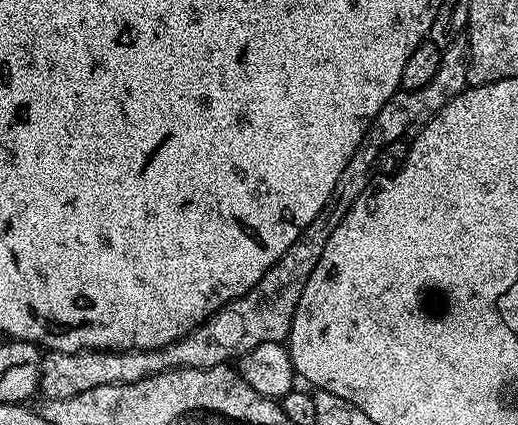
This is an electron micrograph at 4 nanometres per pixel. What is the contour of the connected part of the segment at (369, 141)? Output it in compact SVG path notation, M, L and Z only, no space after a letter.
M460 38L451 42L442 51L439 70L435 70L435 78L431 78L431 82L427 82L427 86L410 92L399 90L385 103L383 110L379 110L379 114L370 124L369 135L366 136L363 147L354 154L351 162L347 162L347 166L343 166L343 174L339 174L339 182L335 182L335 190L331 194L327 206L323 206L323 210L319 210L315 222L311 222L311 226L307 226L299 234L299 238L295 238L295 242L291 242L291 246L287 246L287 250L282 256L269 267L267 274L263 274L263 278L259 278L259 282L245 296L225 305L214 316L207 317L190 336L184 336L183 339L162 348L146 352L134 348L119 352L108 350L100 352L49 352L41 362L40 395L46 400L66 400L67 398L75 398L75 394L83 394L86 390L95 390L95 386L134 384L143 378L166 372L172 368L214 368L220 364L236 361L246 352L255 350L255 346L263 346L263 342L280 344L288 341L289 331L295 318L295 306L299 306L299 298L303 298L303 286L307 286L307 278L311 278L311 270L315 270L315 262L319 262L319 254L323 254L323 246L327 246L327 238L331 238L335 226L339 226L339 222L343 222L343 218L347 214L347 210L351 210L355 198L359 198L359 194L368 186L374 175L373 163L388 148L397 148L400 144L405 146L414 140L427 126L427 122L431 122L431 118L435 118L435 114L439 114L439 110L443 110L443 106L447 106L447 102L451 102L451 98L455 98L467 87L468 69L469 41Z

